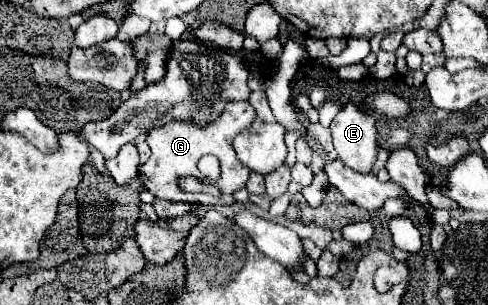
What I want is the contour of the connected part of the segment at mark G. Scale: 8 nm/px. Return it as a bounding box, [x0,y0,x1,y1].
[139,101,257,205]

